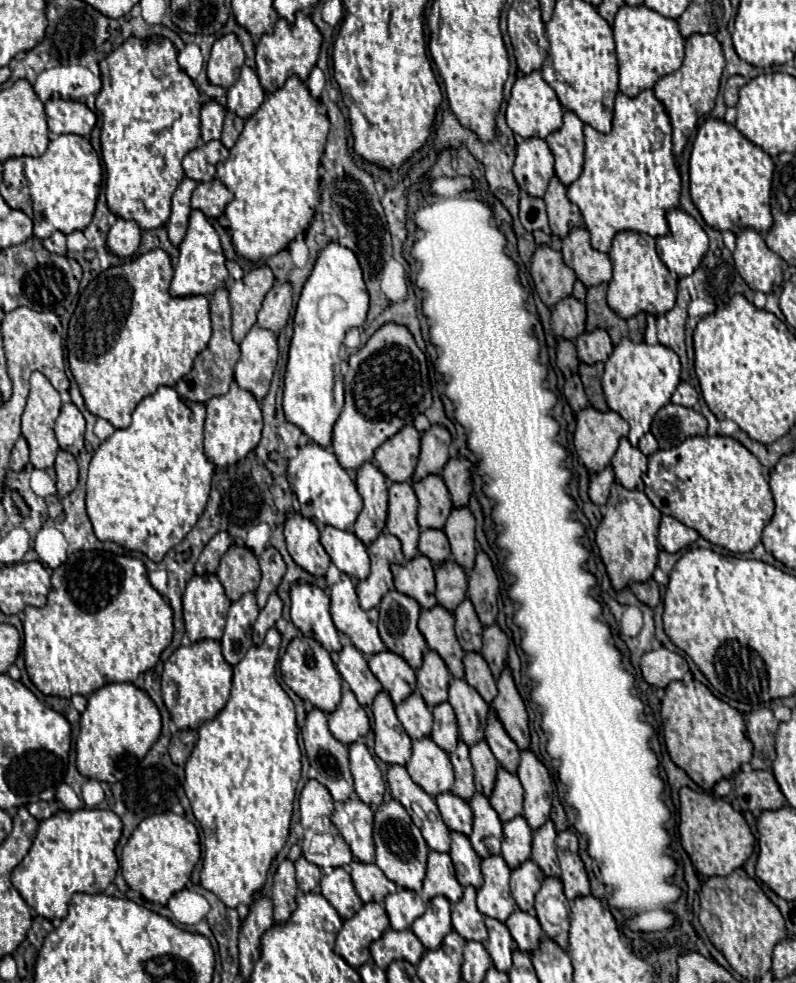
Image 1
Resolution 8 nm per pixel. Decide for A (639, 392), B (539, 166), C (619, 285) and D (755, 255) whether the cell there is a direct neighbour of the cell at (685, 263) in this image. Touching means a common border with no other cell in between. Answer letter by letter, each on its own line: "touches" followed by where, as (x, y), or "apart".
A: apart
B: apart
C: touches (663, 261)
D: apart

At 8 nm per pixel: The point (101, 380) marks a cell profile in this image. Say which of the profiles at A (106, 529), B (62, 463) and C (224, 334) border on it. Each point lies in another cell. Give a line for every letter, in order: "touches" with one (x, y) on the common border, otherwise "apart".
A: touches (139, 402)
B: apart
C: touches (205, 345)

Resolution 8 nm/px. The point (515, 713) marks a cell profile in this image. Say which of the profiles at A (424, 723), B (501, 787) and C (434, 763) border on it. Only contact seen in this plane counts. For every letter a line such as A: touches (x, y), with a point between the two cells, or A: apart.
A: apart
B: apart
C: apart

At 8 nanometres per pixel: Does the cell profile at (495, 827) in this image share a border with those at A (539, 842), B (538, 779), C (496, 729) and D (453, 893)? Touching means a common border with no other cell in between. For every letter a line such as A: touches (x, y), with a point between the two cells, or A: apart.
A: apart
B: apart
C: apart
D: apart

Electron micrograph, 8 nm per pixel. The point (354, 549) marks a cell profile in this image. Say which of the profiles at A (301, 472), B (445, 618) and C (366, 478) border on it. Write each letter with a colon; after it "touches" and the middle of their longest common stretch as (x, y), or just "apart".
A: touches (333, 526)
B: apart
C: touches (358, 538)

